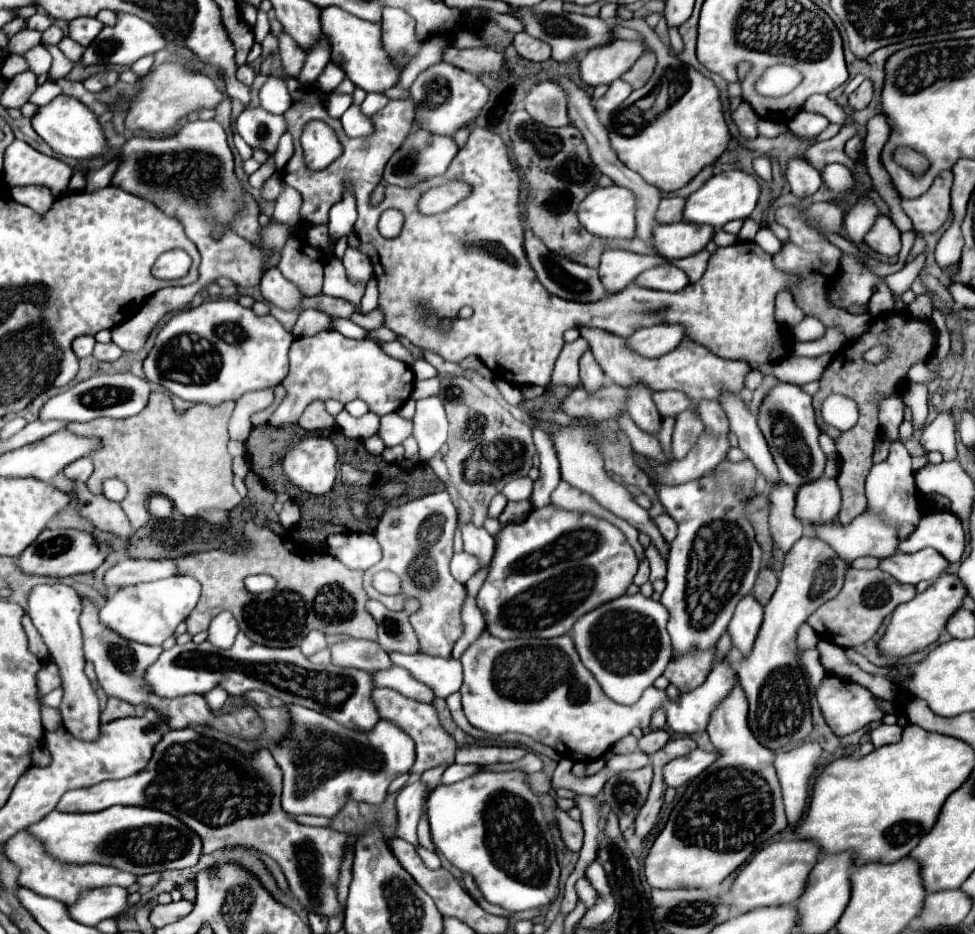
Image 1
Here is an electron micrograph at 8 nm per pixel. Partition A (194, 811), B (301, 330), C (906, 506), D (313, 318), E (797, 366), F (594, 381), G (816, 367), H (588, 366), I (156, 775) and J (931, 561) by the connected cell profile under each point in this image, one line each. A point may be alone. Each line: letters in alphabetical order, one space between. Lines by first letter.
A I
B D
C
E G
F H
J

